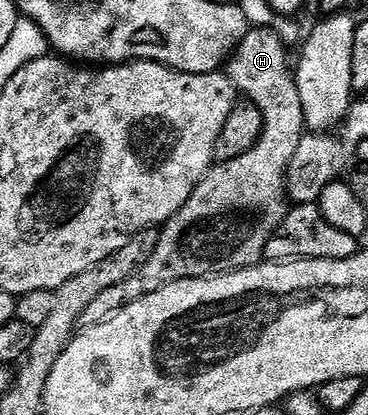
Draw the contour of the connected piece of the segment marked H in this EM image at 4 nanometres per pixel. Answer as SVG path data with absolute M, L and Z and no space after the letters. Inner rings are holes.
M252 27L242 37L242 41L236 46L226 63L226 74L235 84L237 92L246 94L247 102L258 105L262 113L264 128L262 137L250 149L250 153L242 153L242 157L234 157L225 163L217 162L206 177L190 193L186 205L174 213L174 217L163 224L160 231L158 249L150 253L150 261L142 265L122 285L114 285L114 289L106 289L94 300L82 313L79 321L81 328L93 327L104 323L110 317L114 317L126 305L146 297L150 293L158 293L171 283L177 283L183 279L208 279L212 275L225 275L228 271L241 271L247 267L255 267L264 259L266 245L270 245L270 237L276 232L276 228L282 225L282 221L288 216L290 210L290 198L288 195L288 170L290 163L294 161L294 153L298 153L298 145L306 133L304 122L304 110L302 109L302 97L298 93L296 84L296 72L293 60L288 60L289 44L283 43L274 33L265 27Z

